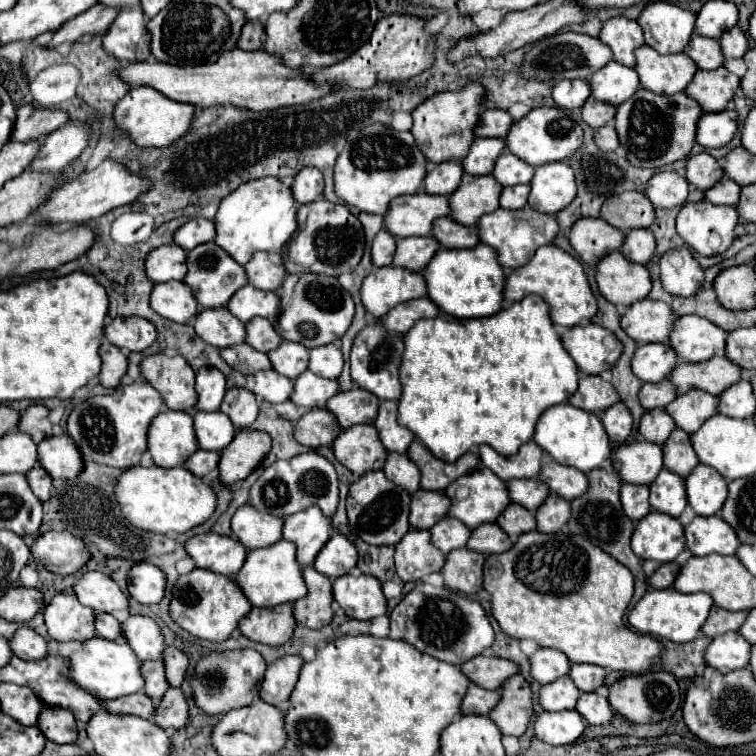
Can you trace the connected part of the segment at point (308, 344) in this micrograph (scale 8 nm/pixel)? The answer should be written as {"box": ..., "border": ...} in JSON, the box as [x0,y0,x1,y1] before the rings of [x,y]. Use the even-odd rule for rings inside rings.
{"box":[272,273,354,349],"border":[[[304,273],[304,275],[286,275],[282,293],[280,293],[280,311],[272,319],[276,333],[294,343],[302,343],[306,349],[328,345],[340,339],[354,317],[354,301],[346,289],[338,285],[338,279]]]}

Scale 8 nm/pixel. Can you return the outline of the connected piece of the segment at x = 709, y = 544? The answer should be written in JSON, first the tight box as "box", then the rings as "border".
{"box":[684,515,740,555],"border":[[[720,515],[694,517],[692,523],[684,527],[684,537],[692,555],[734,555],[740,545],[738,537],[734,537],[734,529],[730,529]]]}

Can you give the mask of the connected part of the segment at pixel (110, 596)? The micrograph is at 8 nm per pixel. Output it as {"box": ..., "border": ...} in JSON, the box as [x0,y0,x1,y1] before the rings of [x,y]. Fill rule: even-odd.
{"box":[74,571,128,613],"border":[[[100,571],[84,573],[74,585],[74,593],[82,605],[92,607],[96,613],[128,609],[128,595]]]}

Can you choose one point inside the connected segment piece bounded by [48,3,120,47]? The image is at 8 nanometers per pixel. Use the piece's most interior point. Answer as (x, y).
(96, 20)

